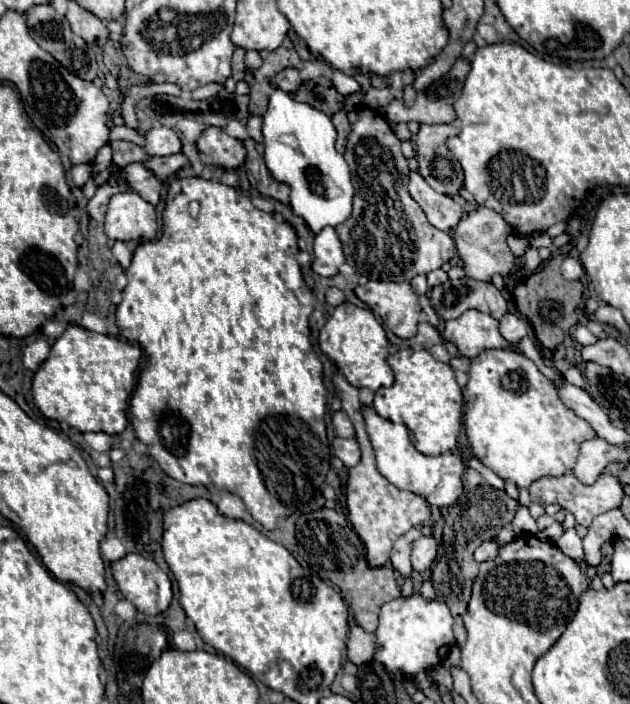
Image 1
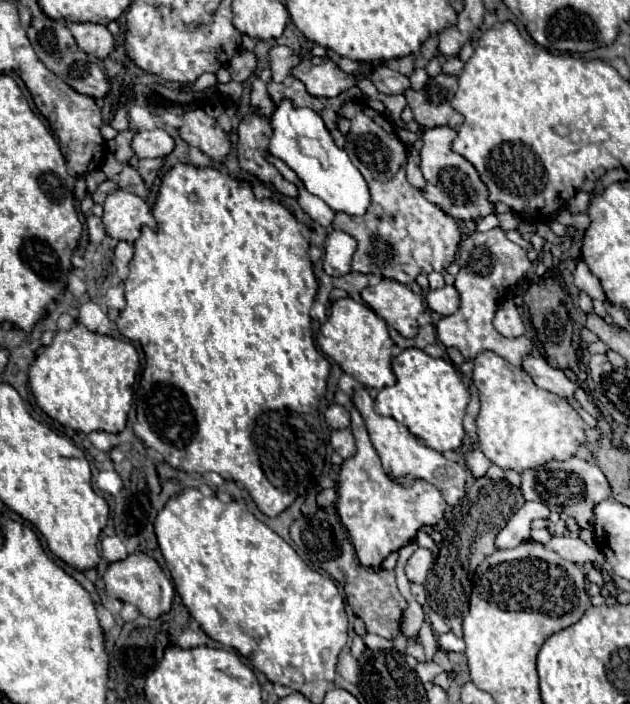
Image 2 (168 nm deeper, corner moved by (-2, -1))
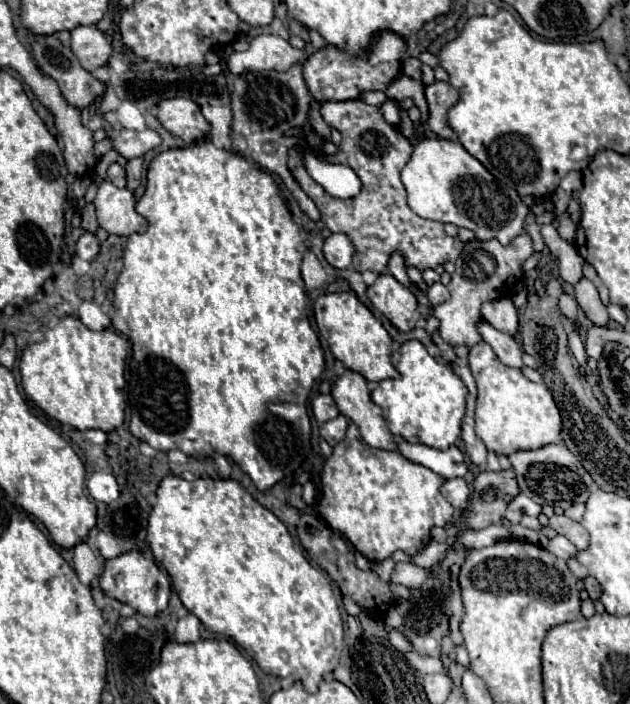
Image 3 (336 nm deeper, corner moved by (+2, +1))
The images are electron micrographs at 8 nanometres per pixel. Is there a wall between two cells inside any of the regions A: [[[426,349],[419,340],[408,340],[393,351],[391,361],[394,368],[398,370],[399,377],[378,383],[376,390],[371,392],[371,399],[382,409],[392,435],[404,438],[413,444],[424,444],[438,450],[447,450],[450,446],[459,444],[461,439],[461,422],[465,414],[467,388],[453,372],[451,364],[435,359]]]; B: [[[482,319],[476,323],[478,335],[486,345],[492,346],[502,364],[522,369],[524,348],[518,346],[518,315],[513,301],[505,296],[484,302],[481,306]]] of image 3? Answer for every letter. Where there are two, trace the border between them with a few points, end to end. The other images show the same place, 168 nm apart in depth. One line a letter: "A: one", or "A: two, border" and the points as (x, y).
A: one
B: two, border (482, 319), (499, 329), (515, 337)

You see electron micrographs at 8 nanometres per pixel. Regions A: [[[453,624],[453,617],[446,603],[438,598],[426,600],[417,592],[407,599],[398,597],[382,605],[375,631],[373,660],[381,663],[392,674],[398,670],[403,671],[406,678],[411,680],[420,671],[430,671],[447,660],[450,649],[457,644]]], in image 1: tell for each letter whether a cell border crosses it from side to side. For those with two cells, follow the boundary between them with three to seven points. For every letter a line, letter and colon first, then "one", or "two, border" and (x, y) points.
A: one

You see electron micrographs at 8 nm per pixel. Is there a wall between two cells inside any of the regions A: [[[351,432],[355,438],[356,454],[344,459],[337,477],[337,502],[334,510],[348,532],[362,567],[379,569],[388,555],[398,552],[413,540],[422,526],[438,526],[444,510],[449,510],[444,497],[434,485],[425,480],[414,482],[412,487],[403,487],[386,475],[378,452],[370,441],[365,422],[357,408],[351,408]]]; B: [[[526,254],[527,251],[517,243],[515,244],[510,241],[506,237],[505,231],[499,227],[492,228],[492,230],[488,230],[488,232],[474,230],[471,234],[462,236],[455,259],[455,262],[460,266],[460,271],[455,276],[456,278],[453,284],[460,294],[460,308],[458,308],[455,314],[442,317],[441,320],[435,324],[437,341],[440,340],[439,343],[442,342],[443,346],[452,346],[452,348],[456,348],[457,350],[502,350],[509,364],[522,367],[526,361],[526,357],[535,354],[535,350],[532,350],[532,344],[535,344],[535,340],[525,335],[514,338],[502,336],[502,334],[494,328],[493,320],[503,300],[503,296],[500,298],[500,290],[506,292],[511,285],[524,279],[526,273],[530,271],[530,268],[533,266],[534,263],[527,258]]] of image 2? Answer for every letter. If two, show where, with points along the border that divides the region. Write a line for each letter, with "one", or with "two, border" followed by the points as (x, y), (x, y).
A: one
B: one

